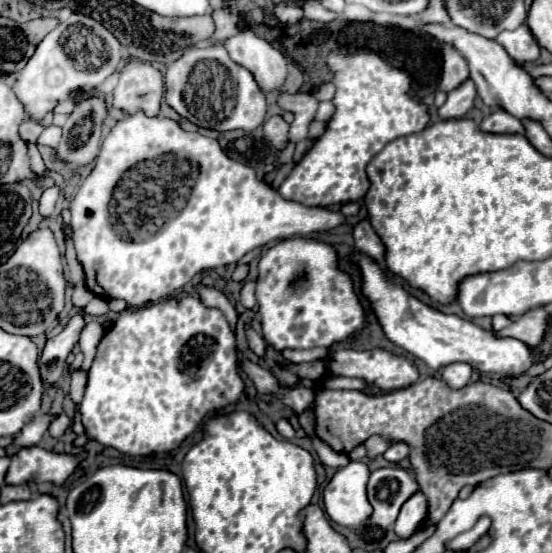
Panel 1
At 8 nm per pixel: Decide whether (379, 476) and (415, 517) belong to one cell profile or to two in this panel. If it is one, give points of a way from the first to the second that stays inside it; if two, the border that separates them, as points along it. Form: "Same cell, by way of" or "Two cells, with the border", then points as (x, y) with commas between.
Two cells, with the border (391, 528), (392, 526), (394, 526), (395, 521), (399, 516), (401, 507), (415, 493), (417, 493), (417, 491), (420, 490)

